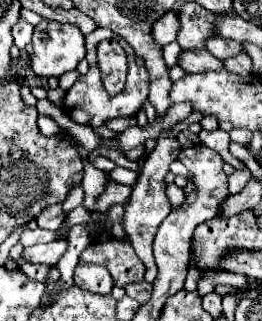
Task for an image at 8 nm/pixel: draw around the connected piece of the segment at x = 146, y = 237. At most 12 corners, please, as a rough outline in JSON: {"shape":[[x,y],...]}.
{"shape":[[193,112],[157,138],[131,194],[123,228],[157,278],[153,238],[171,212],[163,172],[177,158],[175,134],[203,115]]}

